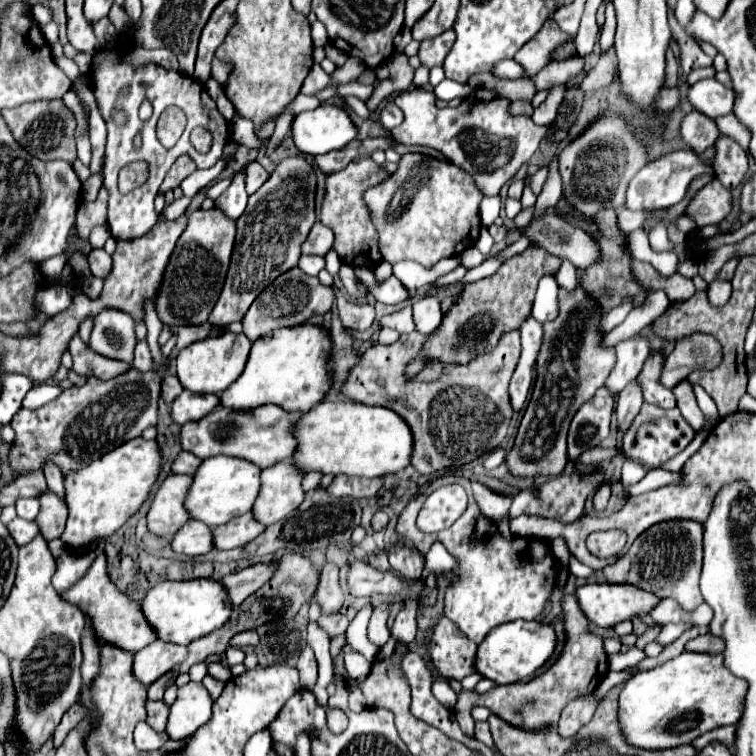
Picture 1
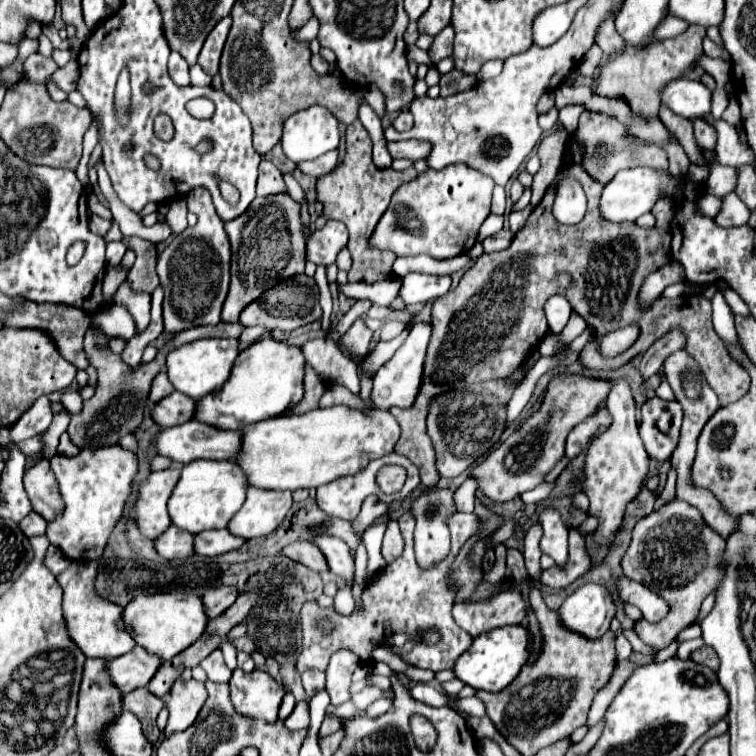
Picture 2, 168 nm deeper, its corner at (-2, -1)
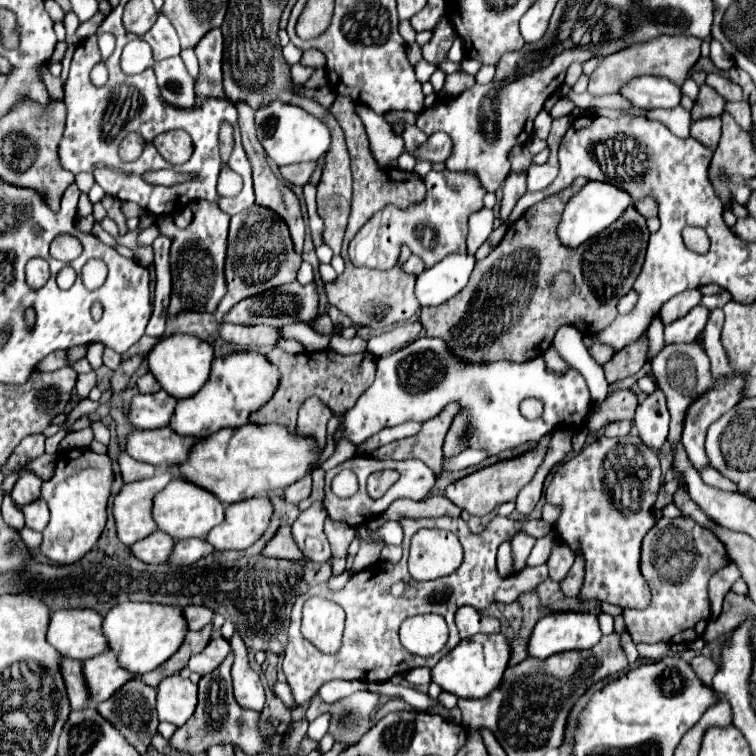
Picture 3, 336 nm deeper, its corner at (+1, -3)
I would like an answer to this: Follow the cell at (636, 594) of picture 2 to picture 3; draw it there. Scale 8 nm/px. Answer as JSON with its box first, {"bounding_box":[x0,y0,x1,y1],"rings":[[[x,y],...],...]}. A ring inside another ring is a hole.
{"bounding_box":[546,434,660,608],"rings":[[[628,434],[624,438],[606,438],[600,436],[590,442],[580,454],[560,464],[554,474],[550,486],[546,488],[548,504],[562,506],[562,516],[558,518],[556,534],[560,542],[568,544],[574,552],[582,552],[586,560],[586,576],[584,586],[580,590],[582,600],[602,600],[608,604],[616,604],[622,608],[648,608],[650,606],[650,588],[646,580],[640,576],[640,542],[644,534],[654,526],[650,516],[652,504],[660,490],[660,464],[656,452],[646,448],[638,436]]]}

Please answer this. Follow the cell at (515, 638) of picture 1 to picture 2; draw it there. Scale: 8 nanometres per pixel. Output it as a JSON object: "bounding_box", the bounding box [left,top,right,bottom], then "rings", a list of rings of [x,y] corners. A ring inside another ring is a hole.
{"bounding_box":[453,624,529,692],"rings":[[[513,624],[513,626],[503,626],[477,636],[473,644],[465,650],[465,654],[457,658],[453,672],[463,684],[475,690],[499,692],[505,686],[509,686],[509,682],[513,682],[513,678],[519,674],[521,666],[527,660],[529,660],[529,630],[521,624]]]}

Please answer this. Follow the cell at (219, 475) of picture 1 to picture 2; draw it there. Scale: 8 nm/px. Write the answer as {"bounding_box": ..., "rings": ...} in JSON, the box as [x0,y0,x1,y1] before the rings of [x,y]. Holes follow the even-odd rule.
{"bounding_box":[167,460,245,534],"rings":[[[197,460],[185,464],[181,478],[167,502],[169,518],[179,528],[199,534],[203,530],[219,530],[229,524],[229,518],[241,508],[241,502],[245,502],[245,474],[241,474],[241,468],[231,464],[229,460]]]}

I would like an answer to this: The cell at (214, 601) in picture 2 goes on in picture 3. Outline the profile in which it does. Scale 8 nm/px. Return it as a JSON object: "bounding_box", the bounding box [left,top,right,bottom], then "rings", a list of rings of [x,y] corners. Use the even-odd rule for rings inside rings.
{"bounding_box":[184,606,214,630],"rings":[[[186,606],[184,614],[188,618],[188,628],[190,630],[200,630],[202,626],[210,624],[214,618],[214,610],[208,606]]]}

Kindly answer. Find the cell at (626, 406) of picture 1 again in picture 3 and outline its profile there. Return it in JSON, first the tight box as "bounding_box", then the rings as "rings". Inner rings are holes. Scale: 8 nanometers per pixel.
{"bounding_box":[664,304,708,344],"rings":[[[698,304],[684,318],[678,318],[664,326],[664,344],[688,344],[694,342],[698,332],[706,326],[708,310]]]}

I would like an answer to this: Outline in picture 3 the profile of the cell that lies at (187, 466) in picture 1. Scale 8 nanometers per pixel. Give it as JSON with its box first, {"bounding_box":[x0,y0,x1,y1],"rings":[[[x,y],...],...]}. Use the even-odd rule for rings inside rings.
{"bounding_box":[118,452,154,482],"rings":[[[120,452],[118,462],[120,462],[120,472],[124,476],[124,482],[134,482],[134,480],[150,478],[154,474],[154,466],[150,466],[146,462],[138,462],[138,460],[130,458],[126,452]]]}

